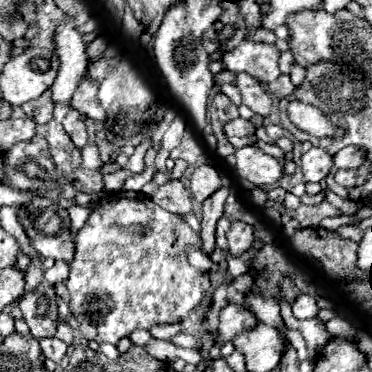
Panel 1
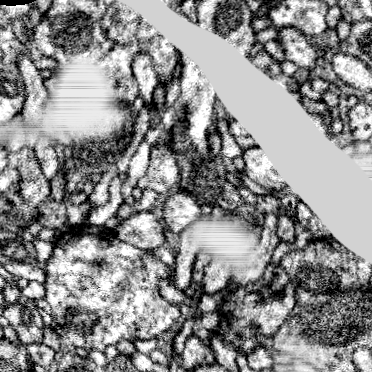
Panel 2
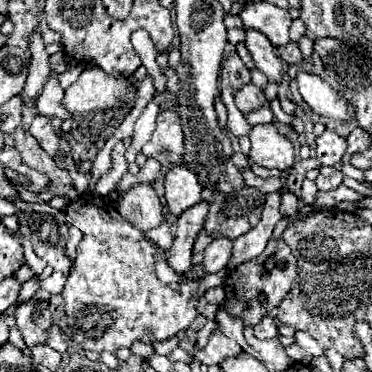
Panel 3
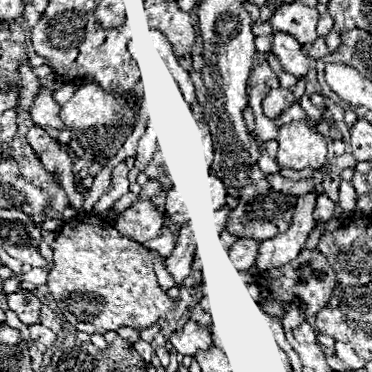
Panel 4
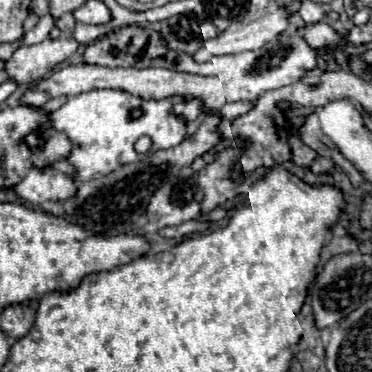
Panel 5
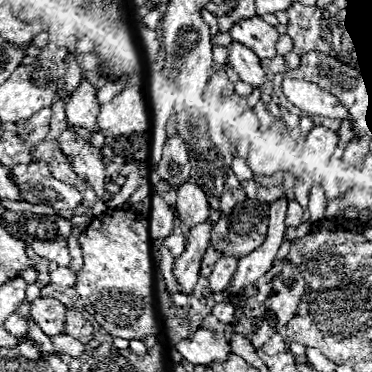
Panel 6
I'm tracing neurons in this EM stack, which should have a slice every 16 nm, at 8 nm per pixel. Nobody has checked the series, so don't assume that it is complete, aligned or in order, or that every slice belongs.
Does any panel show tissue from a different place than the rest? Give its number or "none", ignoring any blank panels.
5

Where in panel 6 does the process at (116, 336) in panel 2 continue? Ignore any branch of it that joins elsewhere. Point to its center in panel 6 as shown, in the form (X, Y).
(139, 282)

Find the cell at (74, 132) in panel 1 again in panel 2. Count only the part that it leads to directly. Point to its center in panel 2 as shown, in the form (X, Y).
(45, 152)

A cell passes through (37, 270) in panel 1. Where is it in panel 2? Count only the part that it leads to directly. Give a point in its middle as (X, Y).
(12, 294)

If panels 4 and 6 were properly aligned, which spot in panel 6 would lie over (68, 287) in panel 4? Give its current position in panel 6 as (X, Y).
(99, 288)

